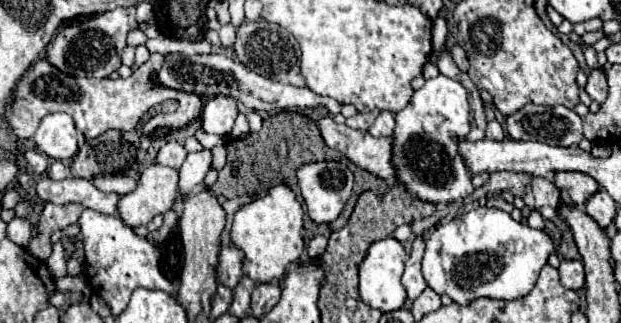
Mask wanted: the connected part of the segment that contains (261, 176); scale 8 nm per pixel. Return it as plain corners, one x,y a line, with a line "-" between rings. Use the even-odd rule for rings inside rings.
282,111
268,119
264,119
263,126
259,132
251,132
246,139
234,139
226,146
227,161
224,169
218,175
214,193
224,197
240,197
250,193
264,193
270,185
276,183
287,183
291,186
297,199
304,210
303,226
305,229
315,231
318,227
307,214
306,206
301,196
296,171
300,165
319,161
340,161
348,165
348,159
340,153
330,149
324,139
320,137
320,131
312,119
300,113
-
232,161
240,161
240,169
236,173
230,173

